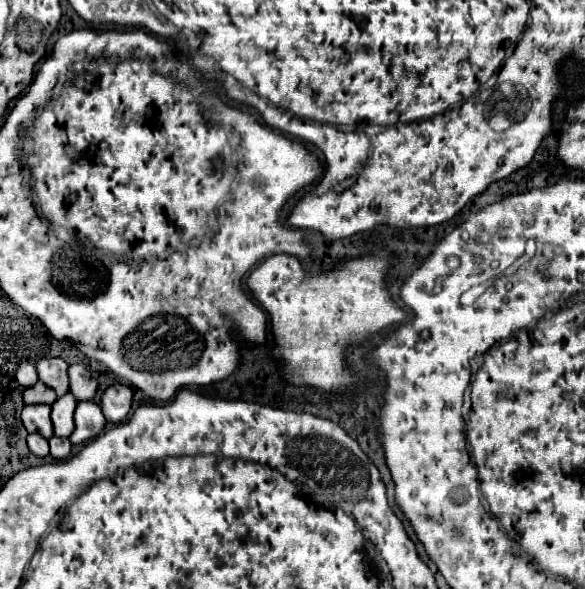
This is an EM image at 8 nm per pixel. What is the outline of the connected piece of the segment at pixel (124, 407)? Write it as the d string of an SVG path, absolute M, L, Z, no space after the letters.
M112 384L102 394L102 412L110 422L122 422L132 408L132 388L126 384Z

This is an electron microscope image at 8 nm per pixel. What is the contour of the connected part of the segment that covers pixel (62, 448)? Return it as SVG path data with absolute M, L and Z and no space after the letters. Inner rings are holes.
M60 436L50 438L50 454L56 460L70 458L70 454L72 454L72 442L68 438L60 438Z

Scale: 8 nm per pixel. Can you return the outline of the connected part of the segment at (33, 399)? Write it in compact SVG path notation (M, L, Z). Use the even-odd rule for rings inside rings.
M36 382L34 386L24 390L24 402L26 404L54 404L56 400L56 392L48 386L44 386L44 382Z

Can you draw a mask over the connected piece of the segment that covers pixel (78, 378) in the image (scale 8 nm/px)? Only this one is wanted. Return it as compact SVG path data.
M72 364L70 366L70 392L76 400L94 400L98 390L98 380L90 374L90 370L84 364Z

